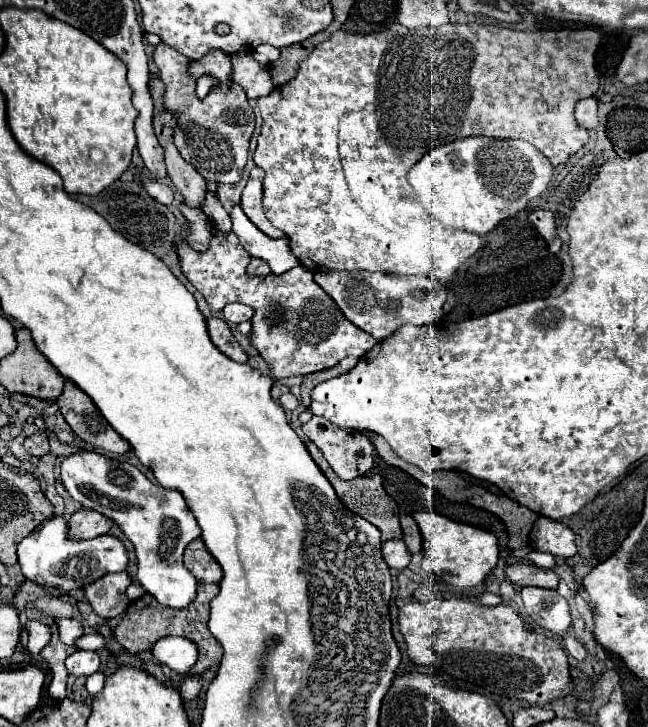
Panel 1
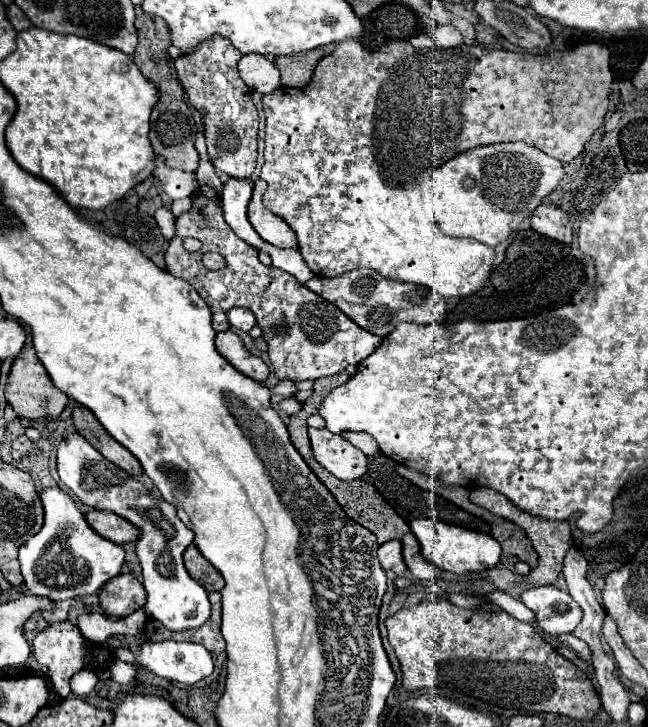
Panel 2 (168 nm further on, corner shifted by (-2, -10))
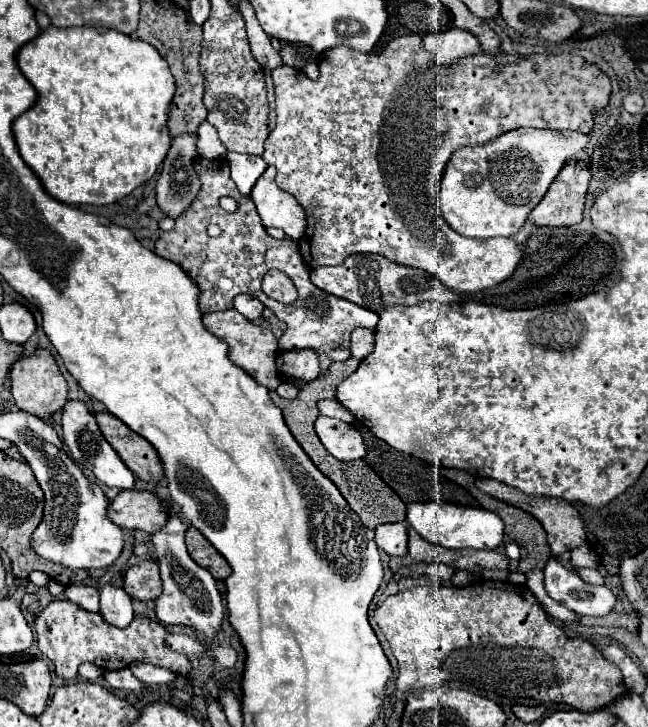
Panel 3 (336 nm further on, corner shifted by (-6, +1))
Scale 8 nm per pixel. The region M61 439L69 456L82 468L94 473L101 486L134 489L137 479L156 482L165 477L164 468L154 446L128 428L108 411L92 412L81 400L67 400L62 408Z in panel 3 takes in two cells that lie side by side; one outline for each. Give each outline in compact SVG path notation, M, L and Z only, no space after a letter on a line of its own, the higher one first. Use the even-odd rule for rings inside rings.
M67 400L62 408L62 430L61 439L67 449L69 456L82 468L94 473L95 482L101 486L123 488L123 490L134 489L137 478L128 470L114 448L104 439L98 427L95 413L81 400Z
M108 411L94 412L104 439L134 476L142 482L156 482L165 477L164 468L154 446L128 428Z

